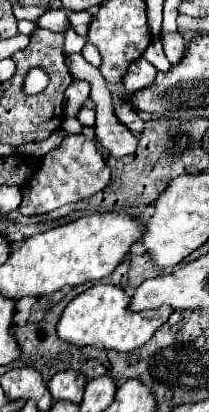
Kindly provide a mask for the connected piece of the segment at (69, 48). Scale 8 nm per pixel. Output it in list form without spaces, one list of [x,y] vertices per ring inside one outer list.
[[[73,29],[68,30],[65,34],[64,52],[66,54],[80,53],[86,40],[79,36]]]

